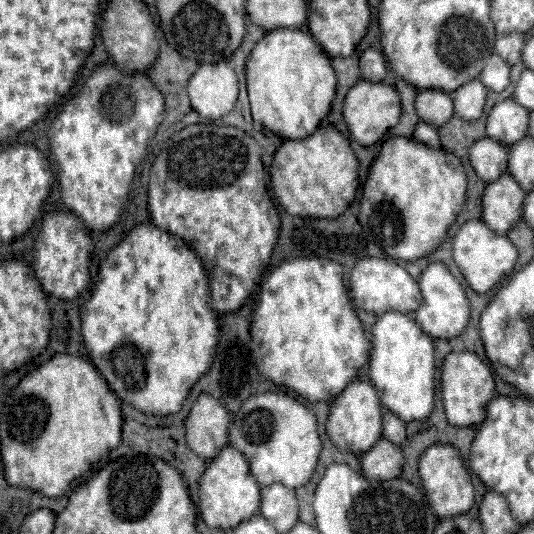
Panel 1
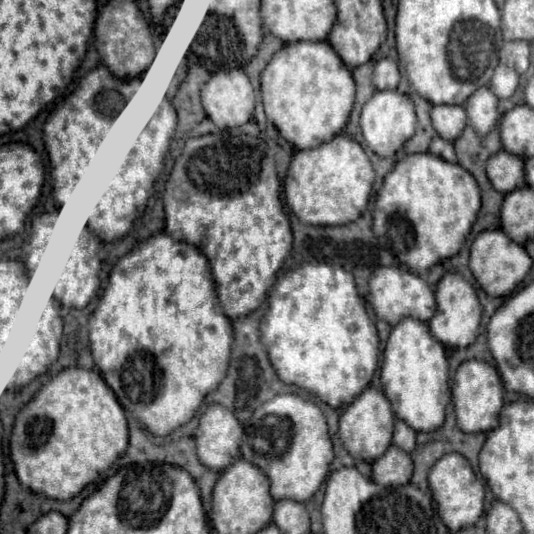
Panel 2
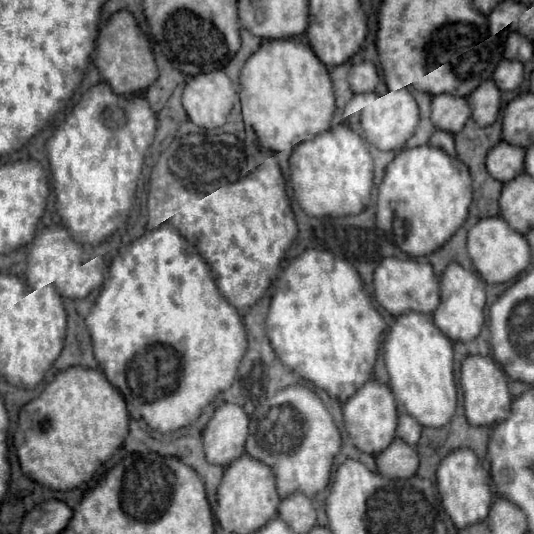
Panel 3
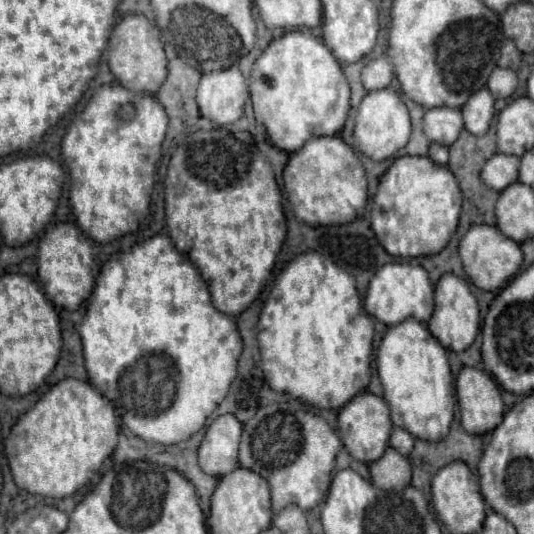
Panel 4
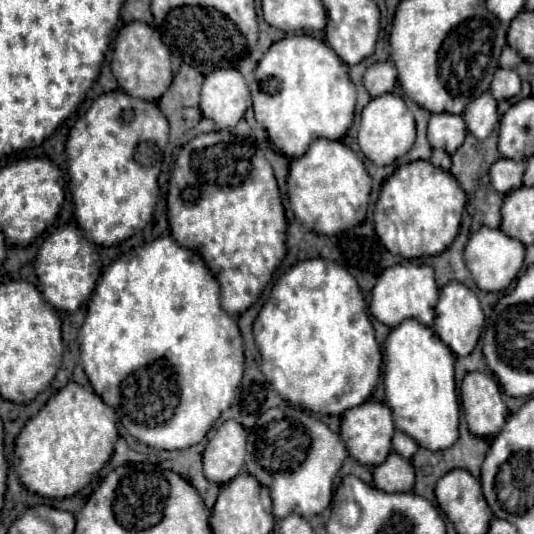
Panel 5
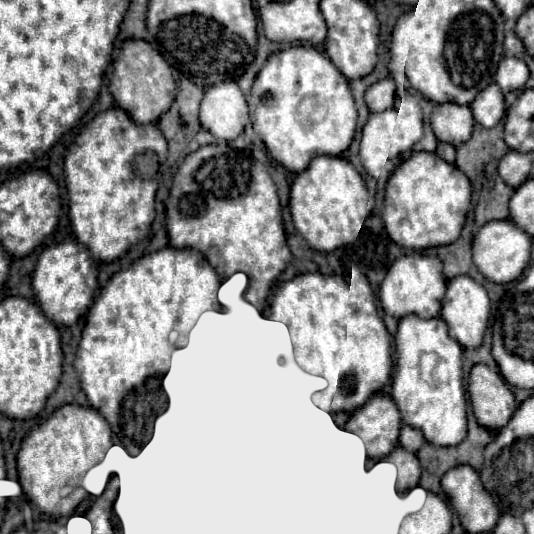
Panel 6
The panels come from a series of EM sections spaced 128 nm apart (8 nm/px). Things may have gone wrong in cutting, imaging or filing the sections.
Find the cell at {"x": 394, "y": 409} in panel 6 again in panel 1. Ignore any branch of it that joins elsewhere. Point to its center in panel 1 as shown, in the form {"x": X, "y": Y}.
{"x": 355, "y": 422}

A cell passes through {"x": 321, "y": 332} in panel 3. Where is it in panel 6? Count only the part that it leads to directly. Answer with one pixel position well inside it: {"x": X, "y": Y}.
{"x": 316, "y": 359}

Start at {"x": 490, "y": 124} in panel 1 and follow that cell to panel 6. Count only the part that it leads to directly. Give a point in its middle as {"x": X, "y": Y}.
{"x": 531, "y": 124}

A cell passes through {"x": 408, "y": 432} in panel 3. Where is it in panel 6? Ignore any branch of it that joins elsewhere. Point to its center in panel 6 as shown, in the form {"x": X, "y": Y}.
{"x": 411, "y": 439}

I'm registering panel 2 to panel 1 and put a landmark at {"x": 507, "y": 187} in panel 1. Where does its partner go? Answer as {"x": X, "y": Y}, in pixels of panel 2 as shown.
{"x": 522, "y": 196}

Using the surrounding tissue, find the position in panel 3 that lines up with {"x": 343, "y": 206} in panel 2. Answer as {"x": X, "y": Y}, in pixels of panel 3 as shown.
{"x": 344, "y": 195}

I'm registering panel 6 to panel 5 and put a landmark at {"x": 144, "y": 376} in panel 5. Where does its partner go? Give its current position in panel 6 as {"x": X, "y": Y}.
{"x": 141, "y": 387}

